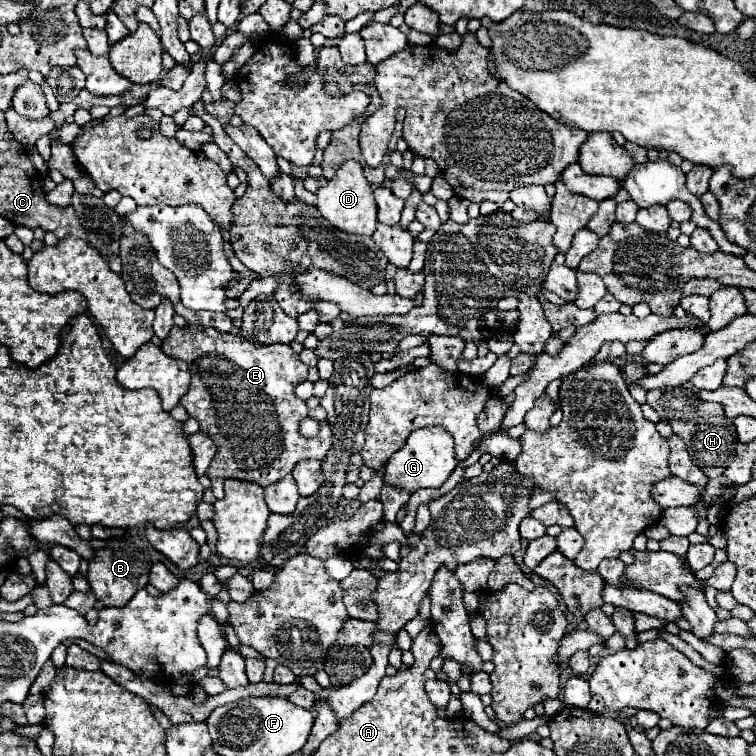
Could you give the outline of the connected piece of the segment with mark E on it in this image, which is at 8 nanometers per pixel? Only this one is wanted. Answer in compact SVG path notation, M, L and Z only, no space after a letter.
M173 326L169 336L163 340L161 348L167 356L185 360L189 364L191 388L181 398L181 404L185 406L189 416L199 420L201 430L205 430L217 446L217 454L211 466L207 468L207 476L213 482L211 490L215 498L221 498L221 484L227 478L255 482L265 488L281 480L285 468L289 468L287 472L291 472L299 460L325 458L327 450L331 448L329 426L321 426L319 434L311 440L299 434L299 422L307 416L309 406L305 400L297 398L293 390L299 382L307 380L307 366L299 360L297 352L289 344L271 344L271 346L255 348L247 338L231 332L219 332L215 328L205 328L205 326L187 326L187 328Z

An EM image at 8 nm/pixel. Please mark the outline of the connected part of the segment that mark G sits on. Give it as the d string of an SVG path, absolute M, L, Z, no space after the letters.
M419 428L409 436L405 446L389 458L385 466L385 482L401 486L409 492L415 492L419 488L439 488L449 478L455 466L457 458L449 432L445 432L445 428Z

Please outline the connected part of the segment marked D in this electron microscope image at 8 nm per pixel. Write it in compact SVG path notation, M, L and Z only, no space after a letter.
M347 160L339 166L335 176L329 180L327 186L323 186L317 192L317 210L323 218L327 218L335 228L347 232L347 234L363 234L371 236L377 226L377 206L373 200L371 184L367 182L363 168L359 162Z

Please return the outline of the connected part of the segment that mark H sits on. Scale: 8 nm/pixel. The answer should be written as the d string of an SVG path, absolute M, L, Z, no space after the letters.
M677 386L677 388L659 388L647 392L647 404L655 408L663 422L667 422L677 436L681 436L687 444L687 450L693 458L693 462L709 476L719 478L723 470L731 464L733 452L737 446L737 432L733 426L733 420L729 420L717 402L705 402L689 388Z

